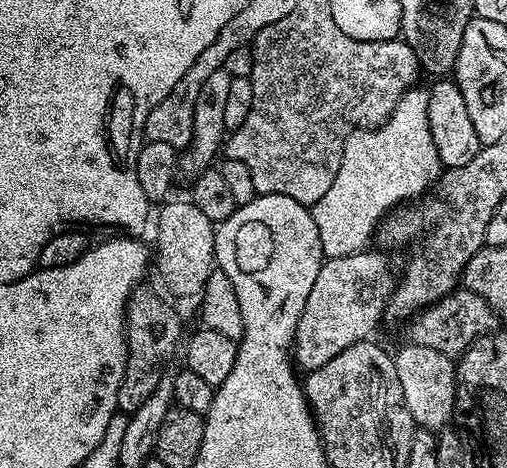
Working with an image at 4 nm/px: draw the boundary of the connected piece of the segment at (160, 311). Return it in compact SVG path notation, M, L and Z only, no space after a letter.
M140 286L132 291L130 298L127 300L127 315L125 317L125 331L127 334L127 365L125 366L125 374L121 378L121 386L117 390L117 402L119 403L118 411L120 413L130 414L137 411L141 406L141 402L145 402L145 398L149 398L149 394L153 394L153 390L157 390L157 382L161 382L161 378L165 374L167 363L175 356L175 351L180 351L181 336L179 340L179 316L148 286Z

